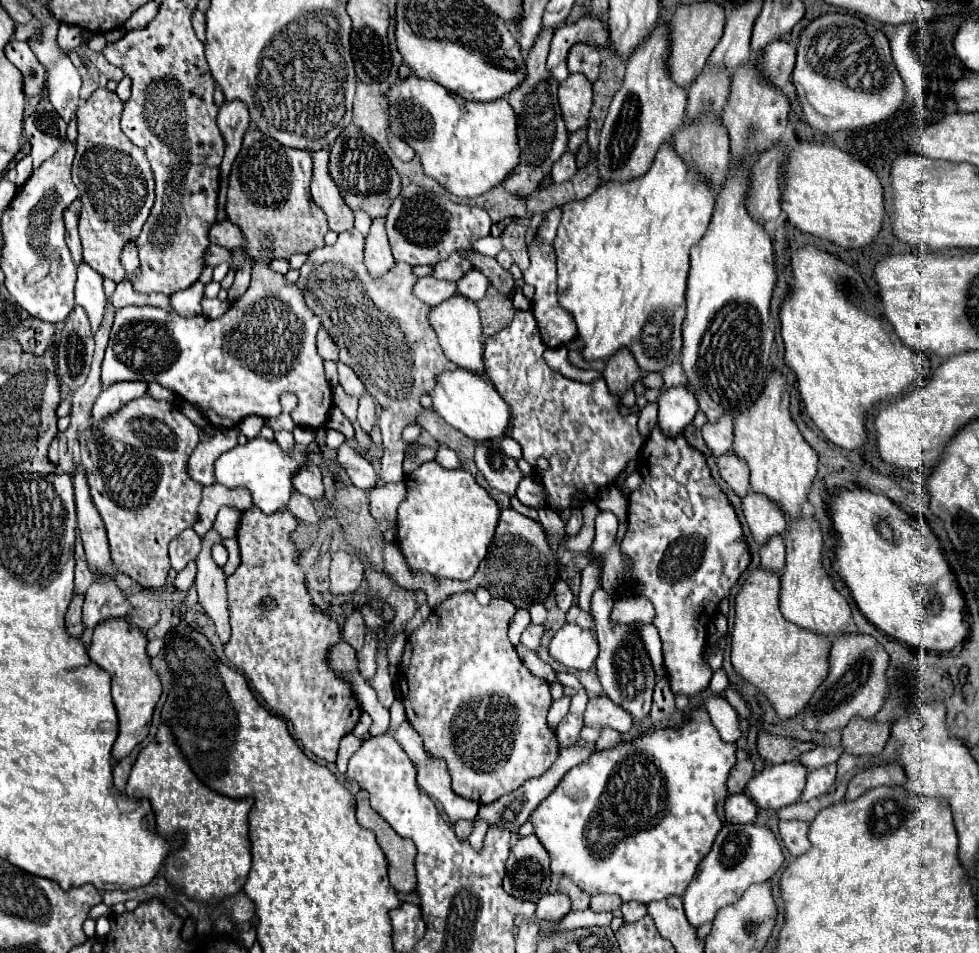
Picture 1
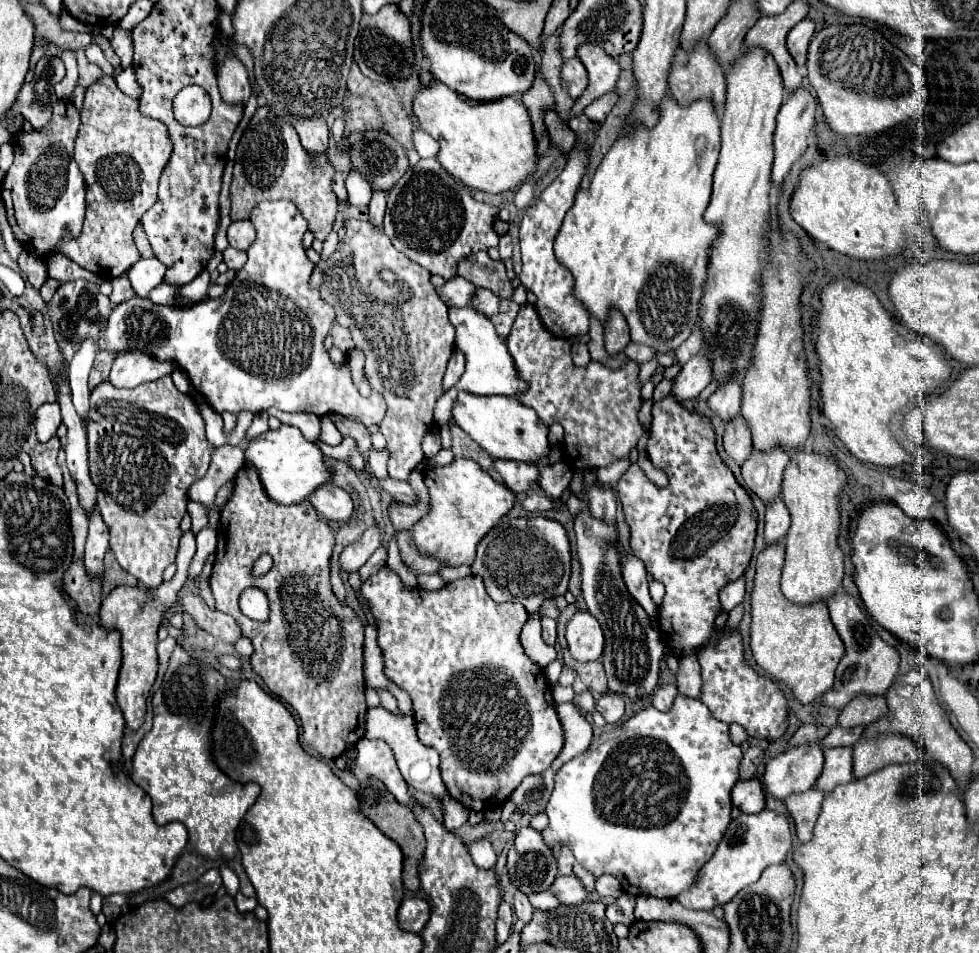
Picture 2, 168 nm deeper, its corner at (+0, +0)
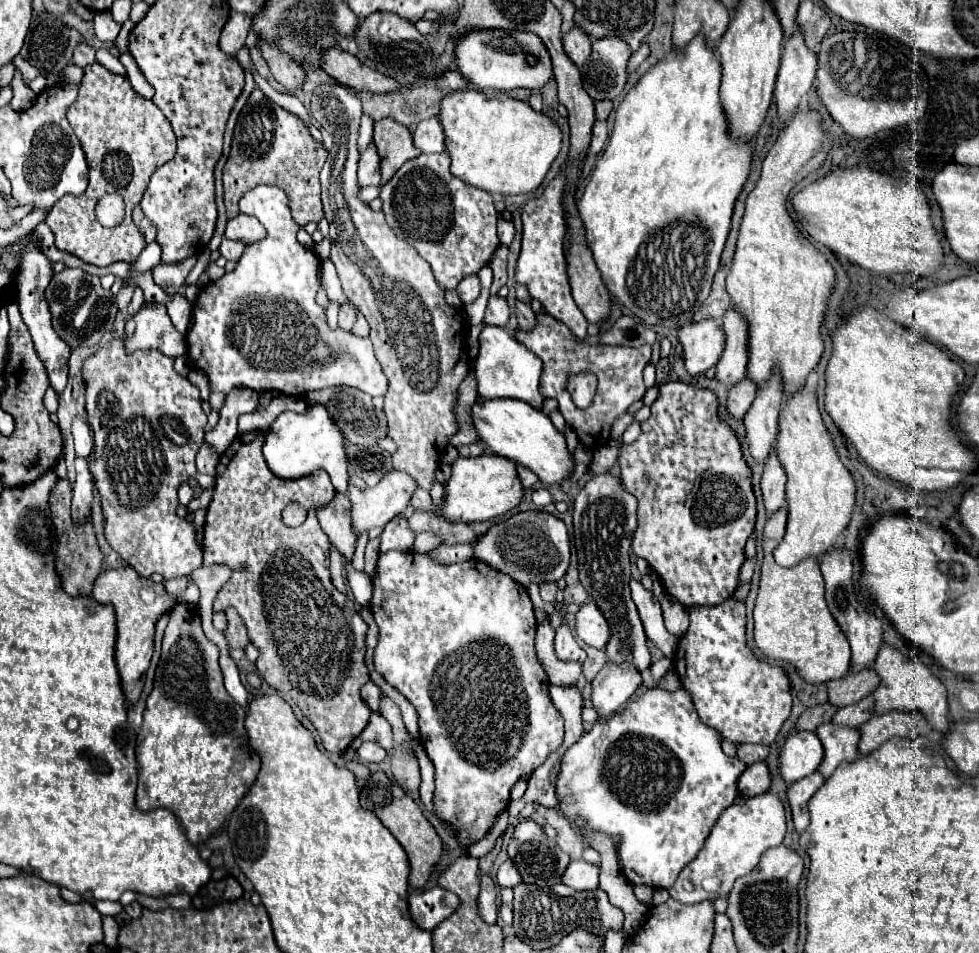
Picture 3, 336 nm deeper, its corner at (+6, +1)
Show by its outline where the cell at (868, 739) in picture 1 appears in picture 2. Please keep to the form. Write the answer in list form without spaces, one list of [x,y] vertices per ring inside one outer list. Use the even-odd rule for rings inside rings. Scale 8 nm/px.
[[[856,695],[838,717],[838,725],[842,727],[858,727],[858,725],[870,725],[878,717],[886,713],[886,699],[884,695]]]

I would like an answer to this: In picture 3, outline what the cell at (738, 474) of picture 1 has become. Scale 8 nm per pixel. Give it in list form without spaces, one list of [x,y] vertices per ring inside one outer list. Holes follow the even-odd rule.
[[[744,378],[738,386],[734,386],[734,390],[728,392],[728,402],[726,402],[728,418],[730,420],[744,420],[744,416],[750,410],[754,398],[756,398],[754,386],[750,386]]]

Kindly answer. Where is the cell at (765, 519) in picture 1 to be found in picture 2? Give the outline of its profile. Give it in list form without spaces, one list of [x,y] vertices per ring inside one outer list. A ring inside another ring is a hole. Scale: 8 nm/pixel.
[[[752,451],[742,463],[744,487],[756,493],[764,503],[774,501],[774,497],[780,495],[788,461],[790,457],[784,455],[784,451],[770,451],[768,455],[764,455],[764,451]]]

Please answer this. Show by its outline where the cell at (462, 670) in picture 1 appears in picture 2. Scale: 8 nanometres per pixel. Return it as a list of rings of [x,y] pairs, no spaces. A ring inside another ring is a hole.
[[[382,567],[376,575],[370,575],[360,589],[362,597],[368,601],[368,607],[378,623],[378,645],[382,649],[382,657],[384,657],[384,673],[386,677],[396,683],[400,689],[404,689],[414,703],[414,719],[416,719],[416,729],[418,729],[418,739],[436,749],[440,753],[442,759],[442,779],[444,785],[450,793],[452,799],[456,799],[458,803],[462,803],[466,809],[472,811],[488,811],[494,805],[504,803],[512,791],[520,785],[520,781],[528,775],[536,775],[546,771],[552,761],[558,757],[558,753],[564,747],[564,727],[556,715],[556,705],[552,699],[552,689],[550,683],[544,675],[544,669],[538,667],[522,649],[520,645],[520,633],[524,623],[528,621],[528,611],[524,609],[524,605],[520,603],[496,603],[484,587],[484,581],[478,575],[470,575],[470,577],[462,577],[456,579],[448,585],[444,585],[438,591],[426,591],[426,589],[408,589],[404,587],[404,583],[398,579],[398,575],[390,569],[390,567]]]

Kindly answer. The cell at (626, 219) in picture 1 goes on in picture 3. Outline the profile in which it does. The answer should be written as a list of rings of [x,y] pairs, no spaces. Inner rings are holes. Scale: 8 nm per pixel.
[[[698,34],[698,38],[694,38],[684,54],[676,54],[674,50],[666,54],[666,58],[656,64],[648,74],[642,76],[642,80],[626,94],[624,102],[620,104],[620,108],[616,110],[616,124],[614,130],[610,134],[608,146],[604,148],[602,156],[598,158],[594,172],[584,188],[582,198],[576,202],[578,208],[578,216],[582,220],[584,226],[584,238],[588,248],[594,254],[596,266],[602,274],[602,280],[608,288],[608,292],[616,298],[616,302],[620,306],[624,306],[632,316],[640,318],[646,326],[668,326],[672,328],[680,328],[686,326],[694,312],[704,304],[704,300],[710,294],[710,286],[712,286],[712,278],[718,270],[720,264],[720,254],[730,230],[730,218],[732,218],[732,208],[734,208],[734,200],[738,196],[738,192],[742,190],[746,176],[748,176],[748,168],[750,168],[750,158],[752,158],[752,146],[750,144],[736,144],[728,138],[726,134],[726,120],[720,108],[720,98],[718,98],[718,88],[720,88],[720,62],[714,56],[714,52],[706,46],[704,38]]]

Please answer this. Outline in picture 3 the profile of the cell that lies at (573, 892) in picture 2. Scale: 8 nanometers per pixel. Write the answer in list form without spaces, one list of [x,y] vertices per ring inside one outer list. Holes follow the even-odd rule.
[[[572,860],[562,876],[562,884],[582,892],[582,890],[594,890],[598,888],[598,874],[600,868],[594,864],[588,864],[584,860]]]

